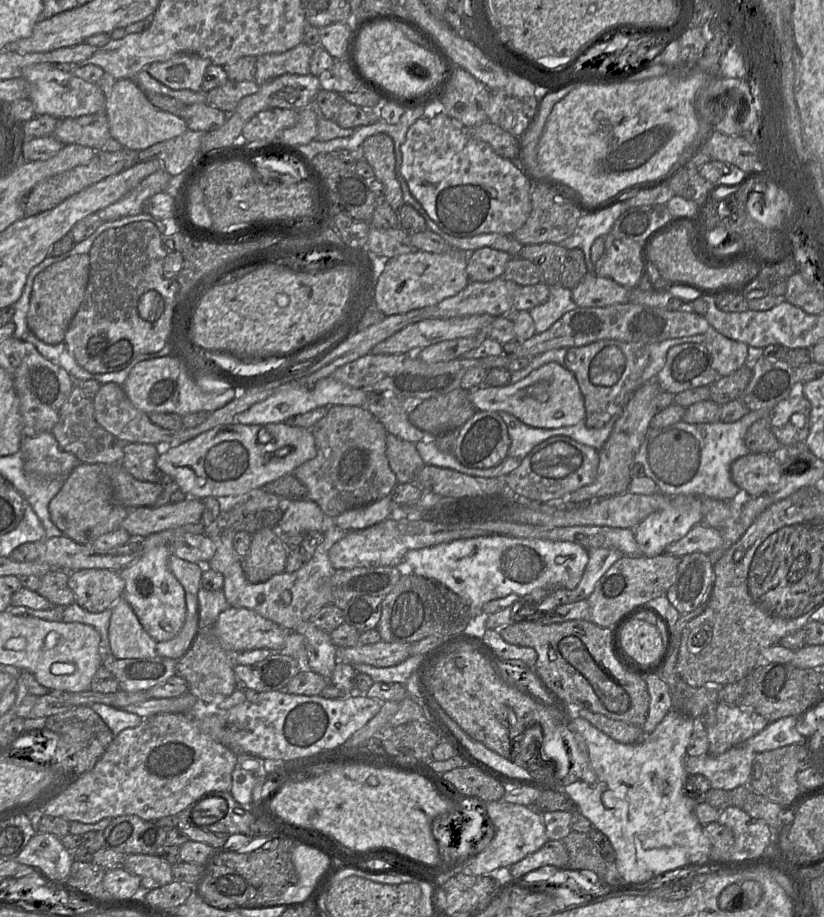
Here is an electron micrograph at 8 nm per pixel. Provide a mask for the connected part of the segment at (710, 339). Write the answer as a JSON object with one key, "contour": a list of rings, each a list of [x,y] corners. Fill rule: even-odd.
{"contour":[[[709,327],[704,345],[712,358],[712,367],[719,377],[727,376],[746,363],[748,345],[732,340]]]}

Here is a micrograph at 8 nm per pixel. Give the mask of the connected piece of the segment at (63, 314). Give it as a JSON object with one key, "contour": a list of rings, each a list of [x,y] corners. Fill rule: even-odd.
{"contour":[[[77,254],[53,263],[35,277],[27,313],[27,325],[40,341],[48,345],[64,341],[69,324],[84,298],[89,271],[89,255]]]}

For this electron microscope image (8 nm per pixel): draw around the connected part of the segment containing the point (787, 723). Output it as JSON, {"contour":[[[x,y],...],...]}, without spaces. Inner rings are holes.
{"contour":[[[792,716],[771,721],[765,729],[749,738],[742,745],[757,753],[801,743],[802,736]]]}

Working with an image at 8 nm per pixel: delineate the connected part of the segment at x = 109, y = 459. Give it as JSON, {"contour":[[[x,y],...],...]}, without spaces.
{"contour":[[[76,385],[62,406],[59,420],[52,429],[52,434],[56,438],[62,450],[75,455],[85,464],[121,464],[124,457],[124,448],[118,446],[118,439],[100,426],[94,415],[93,399],[85,396],[81,388]]]}

